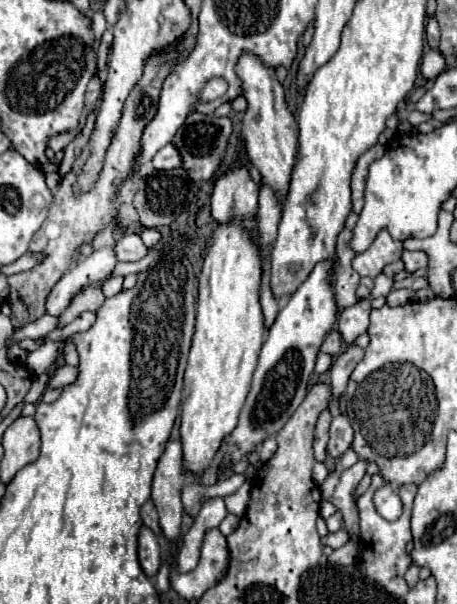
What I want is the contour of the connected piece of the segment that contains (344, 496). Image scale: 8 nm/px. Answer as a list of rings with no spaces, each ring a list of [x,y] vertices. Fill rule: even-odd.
[[[359,459],[353,467],[345,469],[341,473],[341,479],[339,479],[335,493],[333,493],[333,499],[331,499],[331,503],[341,511],[345,529],[353,541],[359,541],[359,517],[357,517],[355,491],[357,491],[359,481],[365,475],[365,469],[367,469],[367,461],[363,461],[363,459]]]

